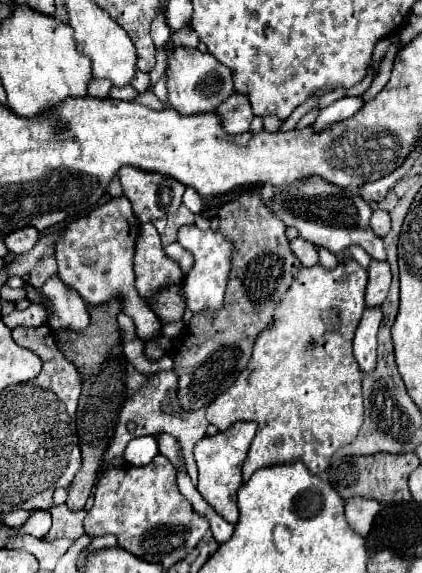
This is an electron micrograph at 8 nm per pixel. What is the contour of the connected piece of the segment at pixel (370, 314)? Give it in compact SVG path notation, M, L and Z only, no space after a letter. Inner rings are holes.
M365 308L363 320L357 326L353 348L359 368L363 372L373 372L377 364L377 330L381 324L381 310L379 308Z

